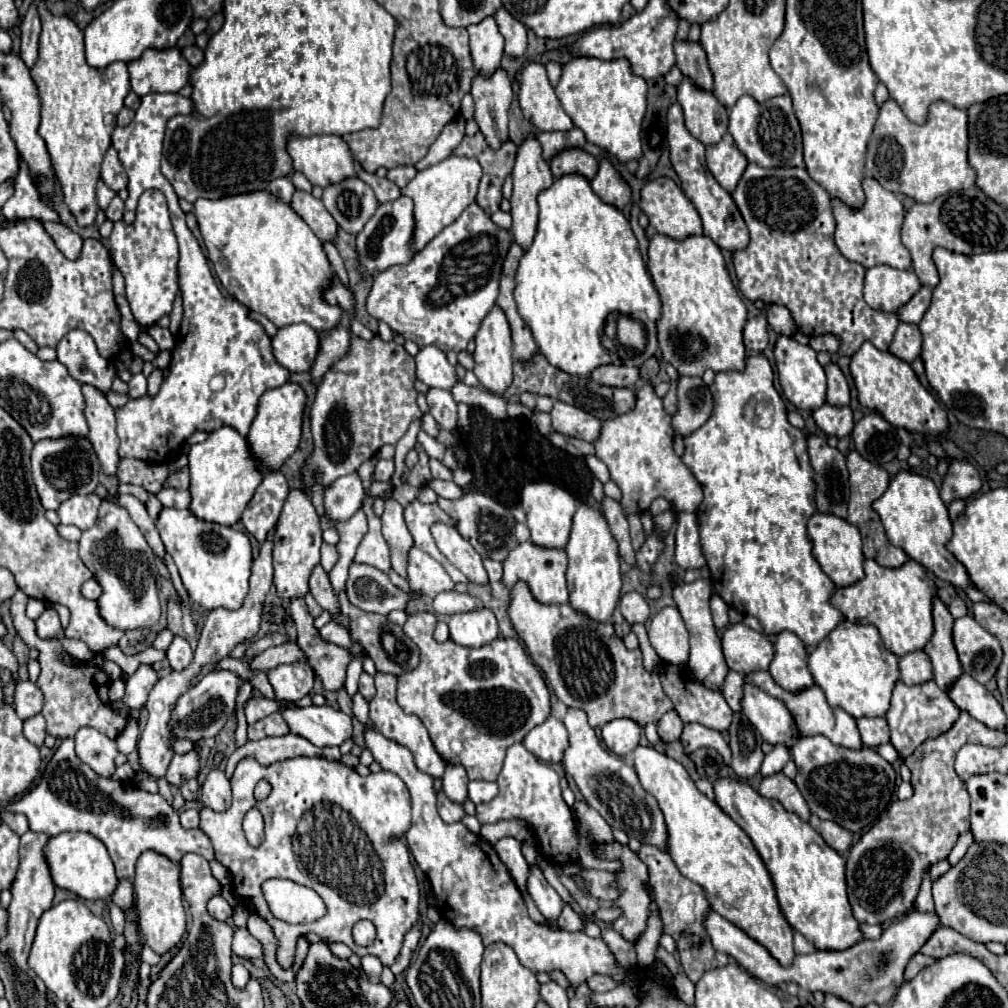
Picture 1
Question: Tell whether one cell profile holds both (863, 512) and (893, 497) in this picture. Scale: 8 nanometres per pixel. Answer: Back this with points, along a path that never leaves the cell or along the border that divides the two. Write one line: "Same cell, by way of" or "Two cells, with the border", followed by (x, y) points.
Two cells, with the border (891, 478), (887, 491), (873, 503), (873, 509), (879, 514), (879, 519), (885, 528), (889, 543), (896, 548), (902, 549), (908, 555), (908, 558)

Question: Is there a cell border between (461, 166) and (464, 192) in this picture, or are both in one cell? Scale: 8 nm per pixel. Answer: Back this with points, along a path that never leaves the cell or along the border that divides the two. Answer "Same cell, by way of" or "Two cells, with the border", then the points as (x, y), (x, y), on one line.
Same cell, by way of (458, 179)

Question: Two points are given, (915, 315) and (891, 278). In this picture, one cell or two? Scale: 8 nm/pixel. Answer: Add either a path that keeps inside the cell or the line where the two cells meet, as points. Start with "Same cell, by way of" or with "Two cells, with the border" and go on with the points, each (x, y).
Two cells, with the border (898, 314), (898, 312), (911, 300), (911, 297), (914, 297), (915, 293), (919, 292), (919, 289), (922, 286)

